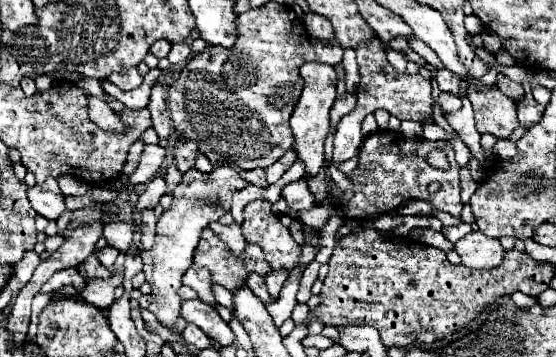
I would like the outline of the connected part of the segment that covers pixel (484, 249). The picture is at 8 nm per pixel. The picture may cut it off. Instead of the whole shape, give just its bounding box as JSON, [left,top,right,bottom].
[455,231,503,269]

